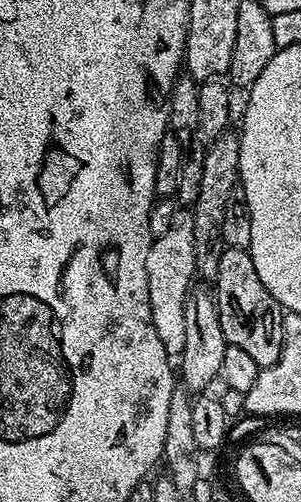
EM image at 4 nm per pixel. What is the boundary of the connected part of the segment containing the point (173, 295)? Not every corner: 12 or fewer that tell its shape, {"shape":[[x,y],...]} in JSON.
{"shape":[[175,211],[146,263],[152,326],[170,358],[184,350],[196,280],[194,214]]}

